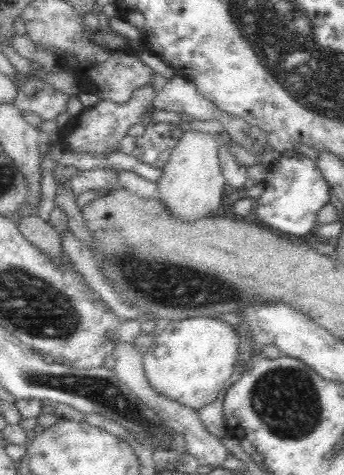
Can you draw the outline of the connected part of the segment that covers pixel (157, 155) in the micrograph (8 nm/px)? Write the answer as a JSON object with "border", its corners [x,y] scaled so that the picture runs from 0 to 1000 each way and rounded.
{"border":[[[427,257],[424,269],[422,280],[395,293],[387,328],[416,343],[471,356],[535,278],[520,265],[491,259]]]}

